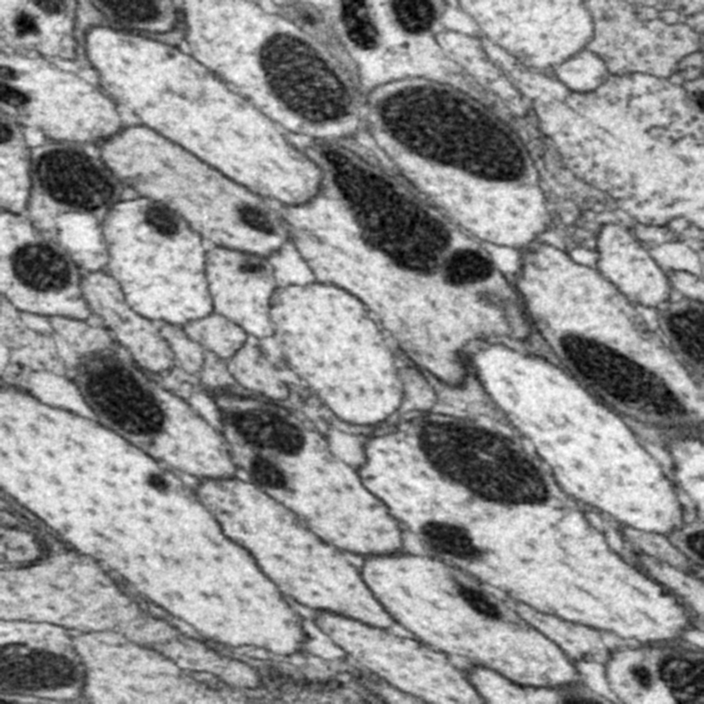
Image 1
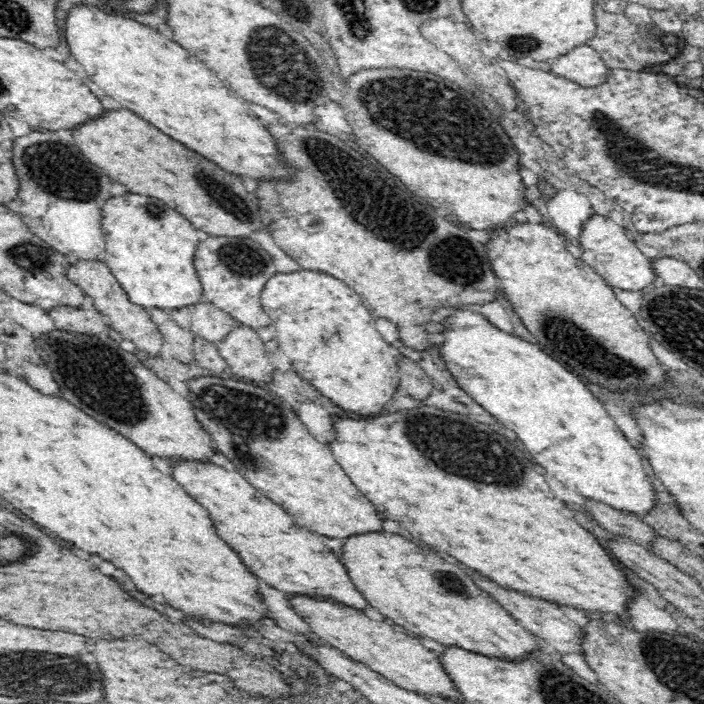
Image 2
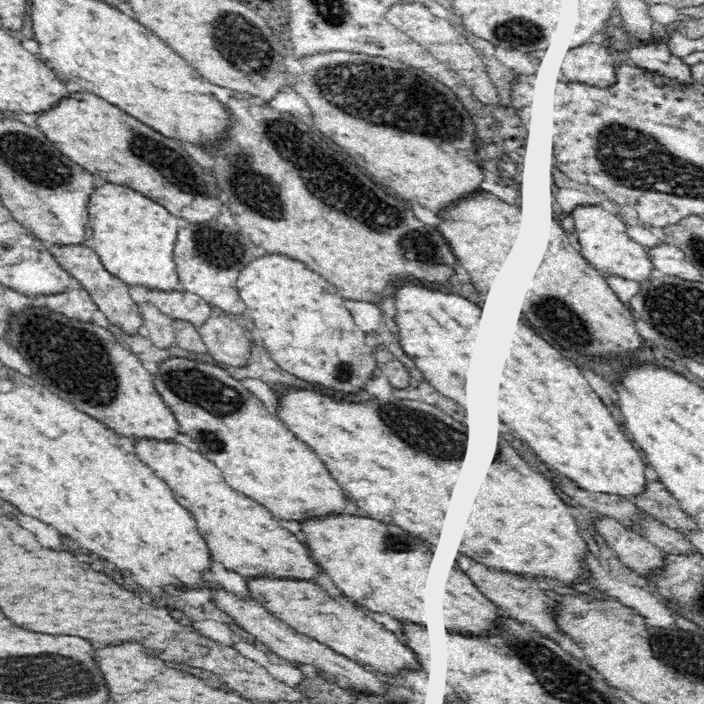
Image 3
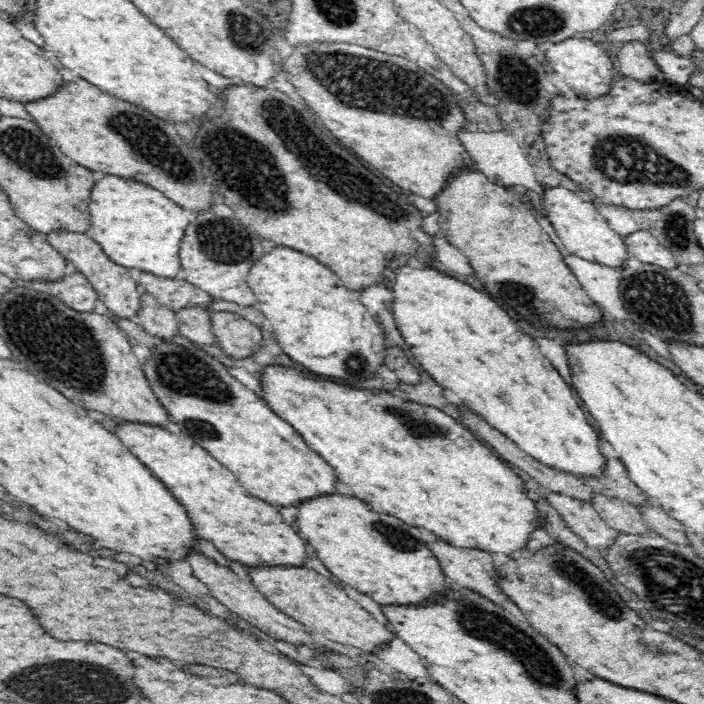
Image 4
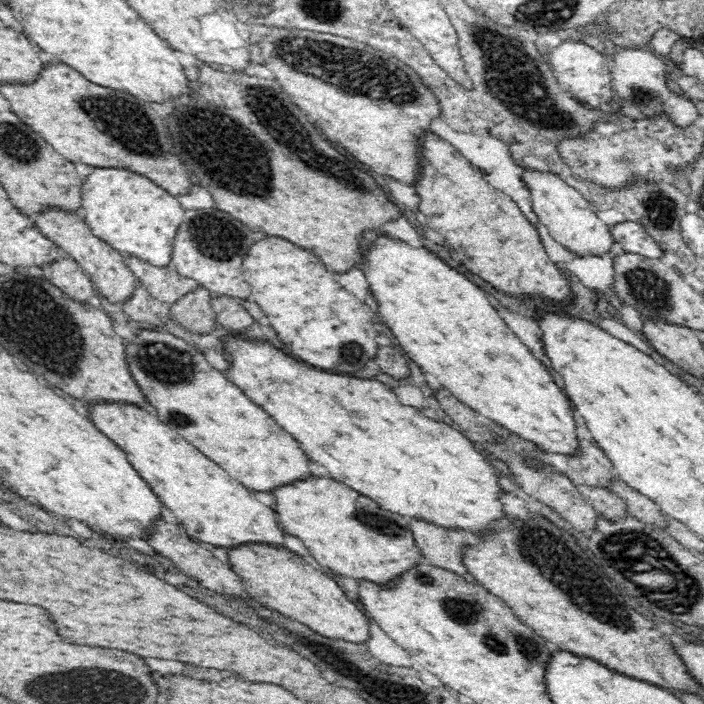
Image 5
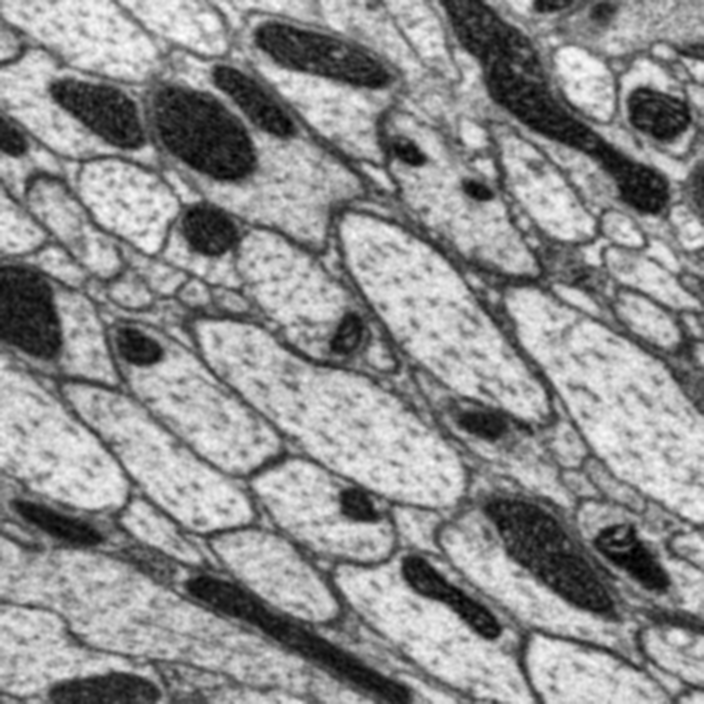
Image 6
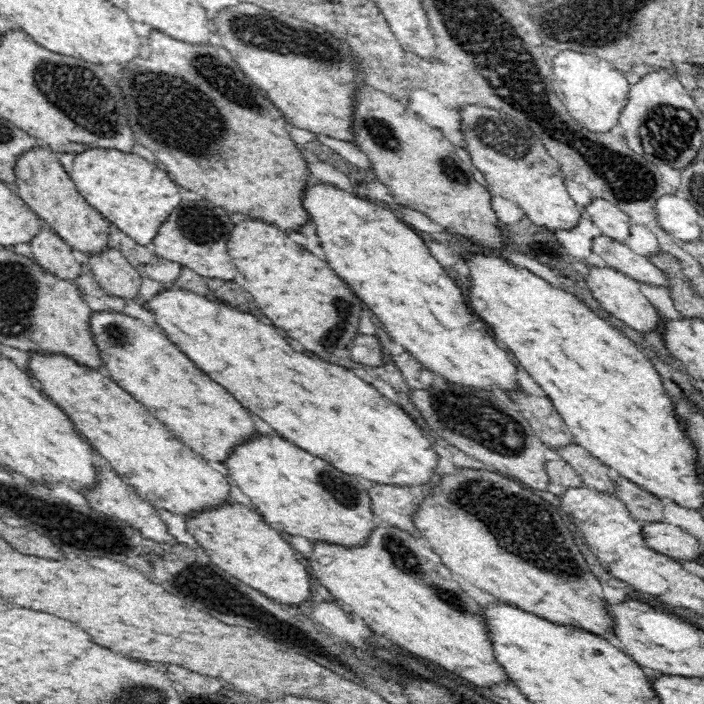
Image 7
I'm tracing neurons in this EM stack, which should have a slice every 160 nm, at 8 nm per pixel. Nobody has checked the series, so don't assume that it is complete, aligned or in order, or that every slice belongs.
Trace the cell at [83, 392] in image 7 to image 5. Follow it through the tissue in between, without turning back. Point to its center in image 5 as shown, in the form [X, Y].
[217, 511]

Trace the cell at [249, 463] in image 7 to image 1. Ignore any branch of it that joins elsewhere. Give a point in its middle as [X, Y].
[448, 610]

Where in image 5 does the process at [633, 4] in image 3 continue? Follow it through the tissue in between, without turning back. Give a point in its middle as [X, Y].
[641, 80]

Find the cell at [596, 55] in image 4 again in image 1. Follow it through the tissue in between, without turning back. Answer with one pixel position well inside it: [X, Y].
[585, 72]

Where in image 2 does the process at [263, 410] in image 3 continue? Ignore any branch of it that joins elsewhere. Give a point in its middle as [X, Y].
[281, 457]

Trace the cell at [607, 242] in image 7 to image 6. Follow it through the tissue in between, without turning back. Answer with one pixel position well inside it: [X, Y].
[632, 271]

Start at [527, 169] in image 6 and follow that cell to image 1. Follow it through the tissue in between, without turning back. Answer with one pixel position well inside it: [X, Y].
[627, 264]

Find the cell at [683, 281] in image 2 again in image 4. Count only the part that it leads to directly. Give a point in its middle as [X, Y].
[643, 246]

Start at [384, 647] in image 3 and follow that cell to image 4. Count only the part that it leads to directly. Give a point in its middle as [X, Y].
[313, 600]

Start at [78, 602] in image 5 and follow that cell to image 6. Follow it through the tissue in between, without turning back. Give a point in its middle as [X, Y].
[109, 604]

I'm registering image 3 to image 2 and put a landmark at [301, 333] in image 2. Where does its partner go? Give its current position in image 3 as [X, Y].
[283, 330]

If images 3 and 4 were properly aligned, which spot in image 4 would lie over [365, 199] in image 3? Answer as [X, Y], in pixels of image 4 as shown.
[385, 202]

